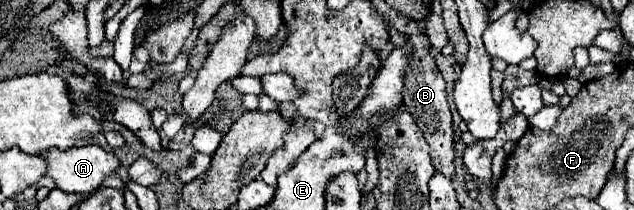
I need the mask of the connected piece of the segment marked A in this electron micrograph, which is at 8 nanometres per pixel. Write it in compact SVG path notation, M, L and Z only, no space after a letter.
M88 144L82 148L68 148L68 150L48 150L44 154L46 162L48 162L48 176L54 178L54 182L58 184L60 190L64 192L74 192L74 194L90 194L96 188L102 186L102 182L108 176L116 176L116 170L122 168L122 162L116 154L106 152L104 148L96 146L96 144Z

